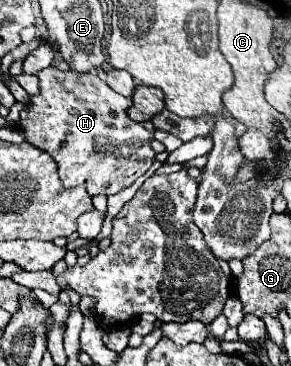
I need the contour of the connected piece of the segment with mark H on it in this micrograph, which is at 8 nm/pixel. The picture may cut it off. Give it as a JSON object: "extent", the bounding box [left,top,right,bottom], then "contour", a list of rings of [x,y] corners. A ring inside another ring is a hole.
{"extent":[19,67,155,195],"contour":[[[47,67],[39,71],[39,93],[29,97],[27,117],[19,121],[19,131],[27,143],[47,151],[59,165],[59,177],[65,187],[85,187],[89,195],[113,195],[135,183],[137,177],[145,175],[155,159],[151,147],[151,131],[141,123],[129,119],[127,109],[133,105],[129,97],[115,93],[103,79],[93,73],[75,73],[71,69],[63,71],[57,67]]]}

